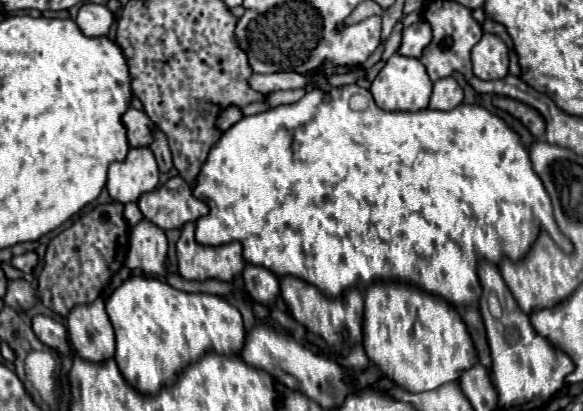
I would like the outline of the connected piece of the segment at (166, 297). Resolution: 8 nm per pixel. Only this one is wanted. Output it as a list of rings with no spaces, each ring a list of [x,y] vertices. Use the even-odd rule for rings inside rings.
[[[130,277],[126,279],[106,301],[106,311],[112,321],[114,333],[116,333],[116,363],[122,371],[122,377],[144,395],[154,395],[154,391],[160,391],[166,377],[164,375],[176,375],[178,369],[186,367],[186,363],[192,361],[191,349],[201,353],[200,343],[210,346],[211,351],[220,355],[234,355],[240,353],[246,341],[246,331],[242,323],[242,315],[236,307],[232,307],[224,297],[219,295],[208,295],[208,293],[184,293],[168,283],[162,283],[158,279],[148,277]],[[193,339],[199,339],[198,350],[193,350]]]

